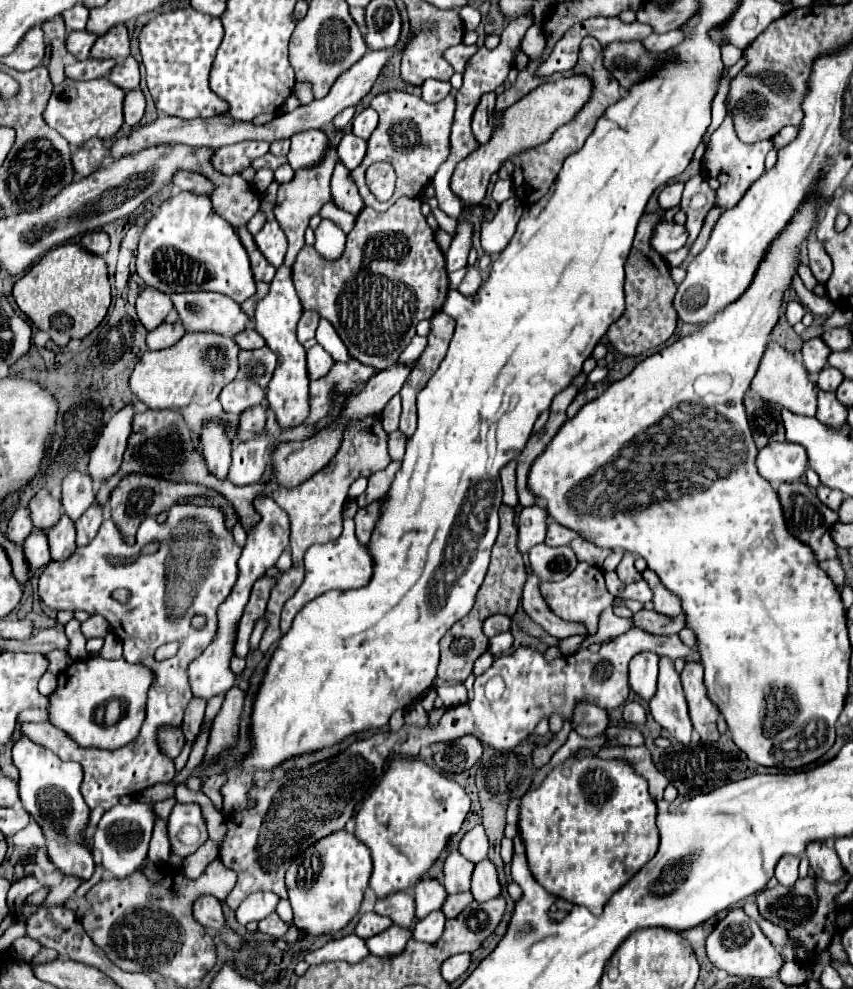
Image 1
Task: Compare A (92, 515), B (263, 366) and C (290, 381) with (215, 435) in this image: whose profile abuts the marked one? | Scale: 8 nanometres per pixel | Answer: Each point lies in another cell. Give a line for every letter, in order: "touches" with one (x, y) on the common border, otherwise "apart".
A: apart
B: apart
C: apart

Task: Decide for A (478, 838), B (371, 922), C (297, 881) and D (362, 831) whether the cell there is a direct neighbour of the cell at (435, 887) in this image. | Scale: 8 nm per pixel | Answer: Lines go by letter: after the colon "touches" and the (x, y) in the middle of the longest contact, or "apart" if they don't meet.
A: apart
B: apart
C: apart
D: touches (417, 883)

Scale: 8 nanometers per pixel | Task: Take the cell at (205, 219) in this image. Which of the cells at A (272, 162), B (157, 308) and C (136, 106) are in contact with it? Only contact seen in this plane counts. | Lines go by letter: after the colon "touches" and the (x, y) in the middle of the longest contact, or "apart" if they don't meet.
A: apart
B: touches (158, 290)
C: apart

